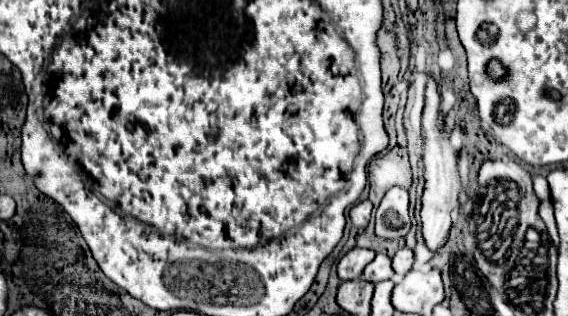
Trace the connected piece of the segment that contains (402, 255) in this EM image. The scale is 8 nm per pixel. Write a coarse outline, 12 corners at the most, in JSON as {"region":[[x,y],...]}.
{"region":[[400,248],[392,258],[398,276],[408,274],[414,264],[410,248]]}

